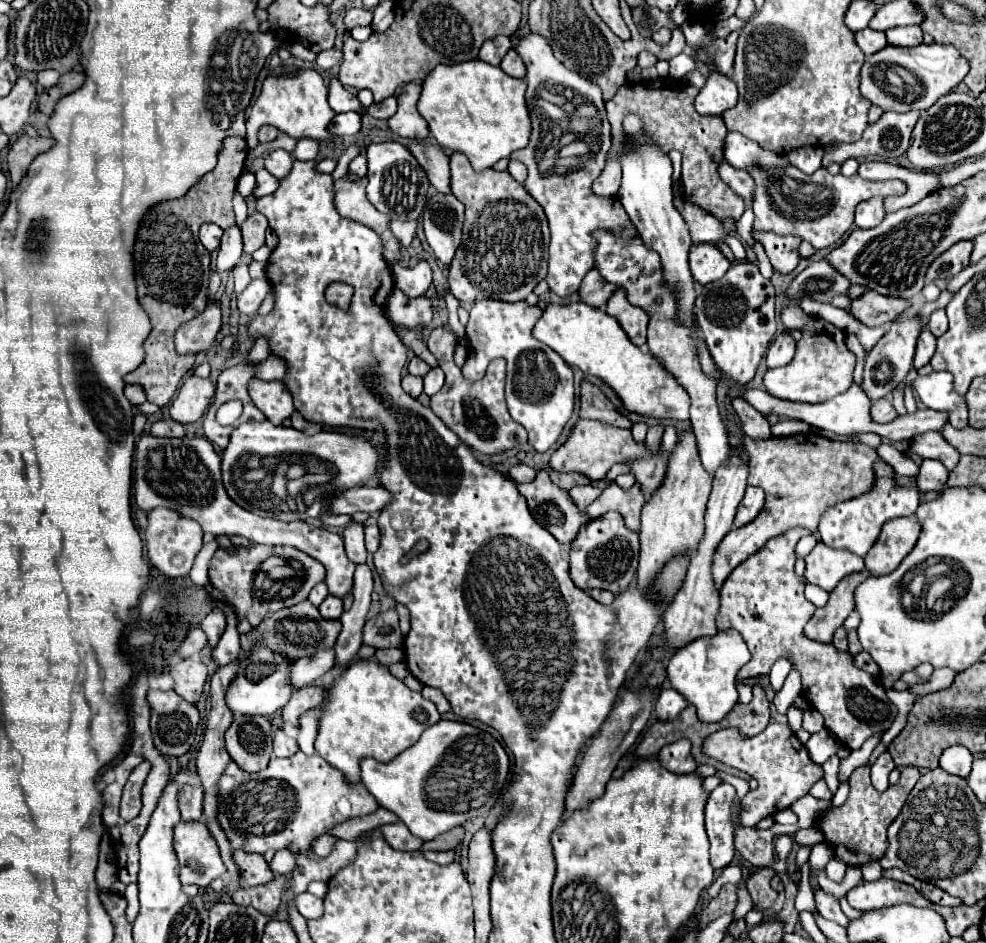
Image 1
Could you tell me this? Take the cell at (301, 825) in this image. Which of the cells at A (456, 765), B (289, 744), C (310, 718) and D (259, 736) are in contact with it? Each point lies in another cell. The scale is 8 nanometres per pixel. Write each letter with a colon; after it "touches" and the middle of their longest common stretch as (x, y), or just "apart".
A: touches (371, 794)
B: touches (285, 757)
C: touches (306, 754)
D: touches (251, 771)

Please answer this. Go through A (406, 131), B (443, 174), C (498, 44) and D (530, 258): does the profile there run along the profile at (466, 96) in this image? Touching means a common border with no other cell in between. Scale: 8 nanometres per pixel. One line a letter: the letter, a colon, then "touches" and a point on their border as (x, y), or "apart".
A: touches (420, 113)
B: touches (437, 144)
C: touches (488, 63)
D: touches (470, 162)

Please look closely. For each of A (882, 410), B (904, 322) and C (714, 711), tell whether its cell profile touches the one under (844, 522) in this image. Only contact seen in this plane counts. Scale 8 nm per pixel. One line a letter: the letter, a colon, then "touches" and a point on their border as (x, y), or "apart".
A: apart
B: apart
C: apart

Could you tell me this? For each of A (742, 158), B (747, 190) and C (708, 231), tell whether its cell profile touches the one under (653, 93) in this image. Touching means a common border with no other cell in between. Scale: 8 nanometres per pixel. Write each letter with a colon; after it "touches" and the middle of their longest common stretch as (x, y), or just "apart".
A: touches (723, 146)
B: touches (729, 185)
C: touches (700, 207)

